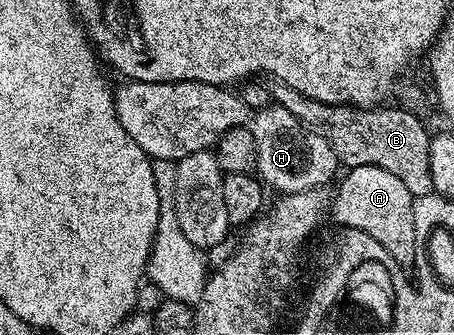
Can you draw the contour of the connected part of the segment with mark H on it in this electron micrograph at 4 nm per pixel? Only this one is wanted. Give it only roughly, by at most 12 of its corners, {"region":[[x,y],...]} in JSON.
{"region":[[131,80],[112,100],[153,160],[255,138],[277,194],[339,169],[326,136],[220,84]]}

